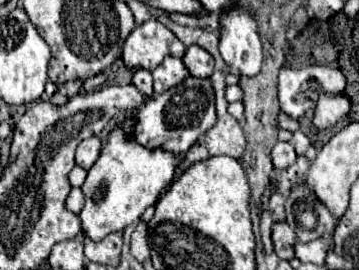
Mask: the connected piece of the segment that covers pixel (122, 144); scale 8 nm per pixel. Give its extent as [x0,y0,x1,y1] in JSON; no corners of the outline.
[79,119,179,241]

